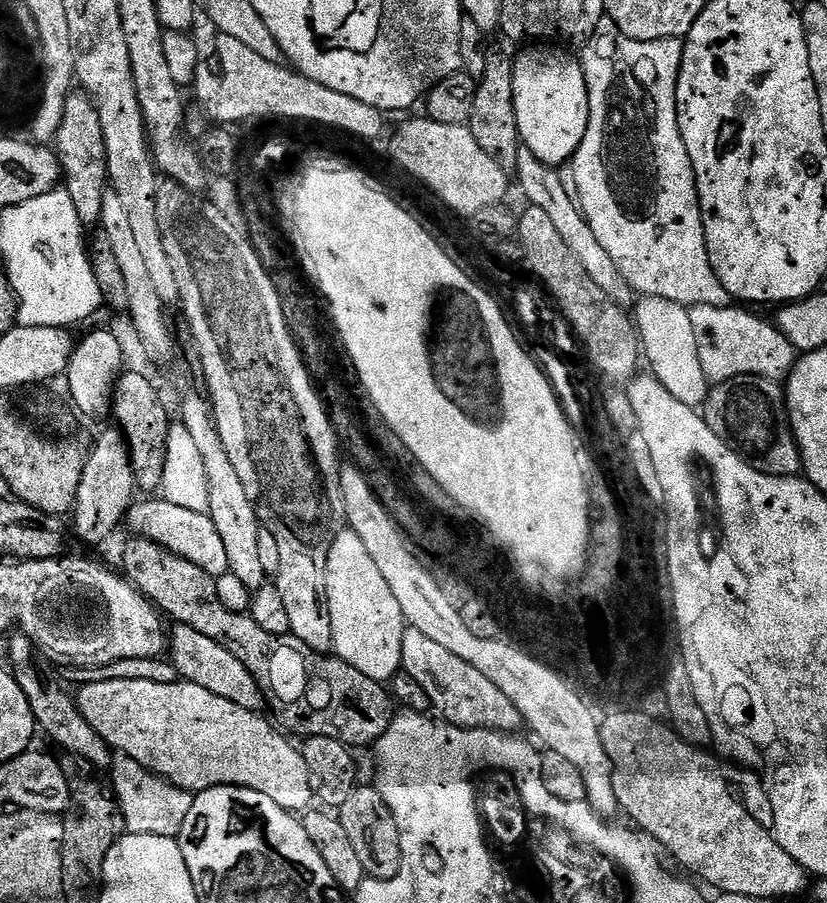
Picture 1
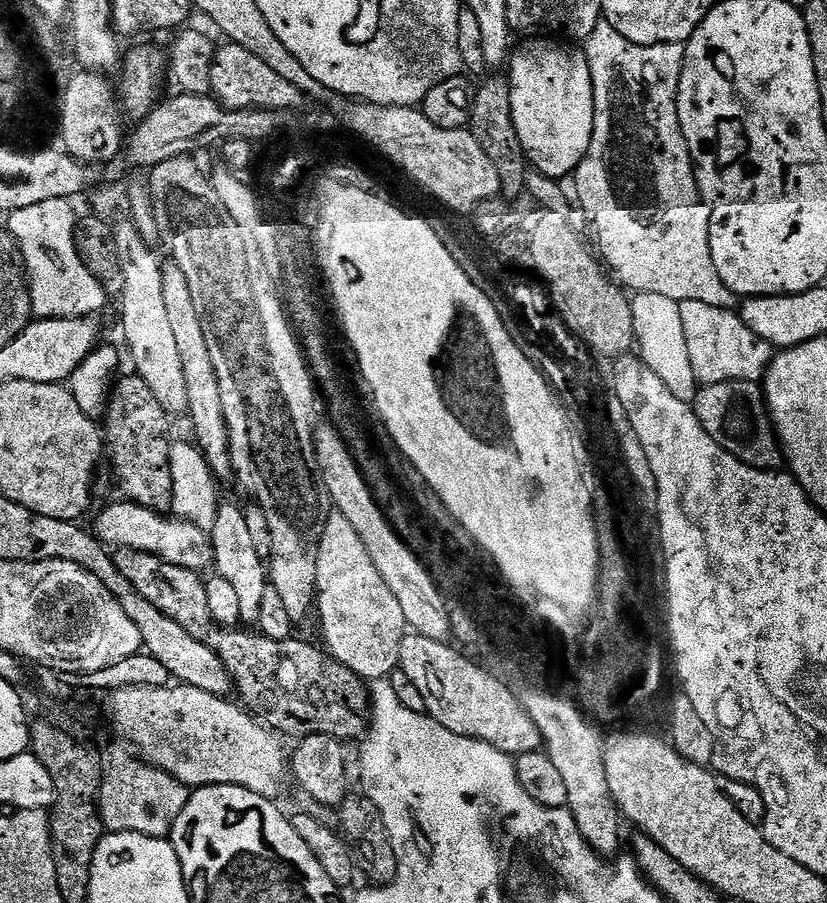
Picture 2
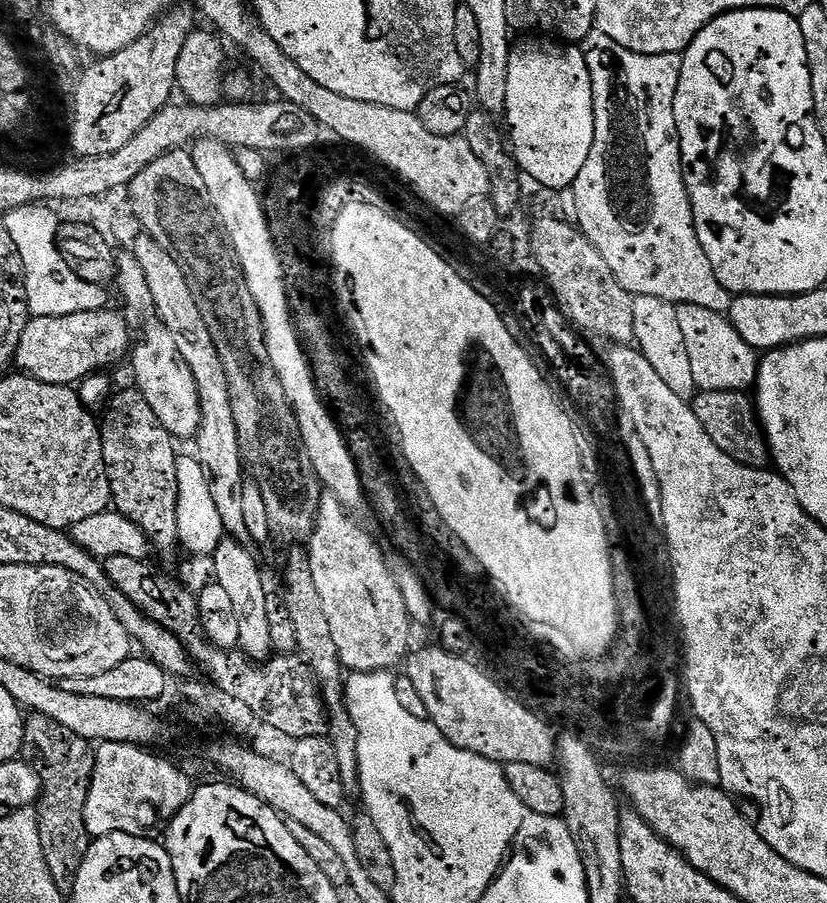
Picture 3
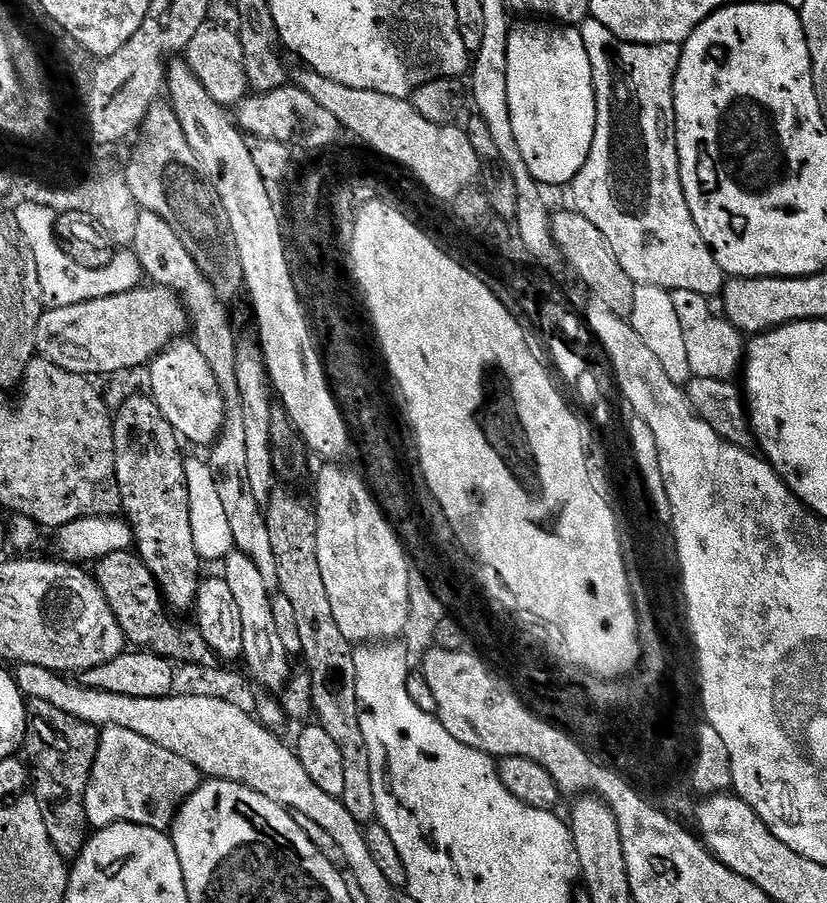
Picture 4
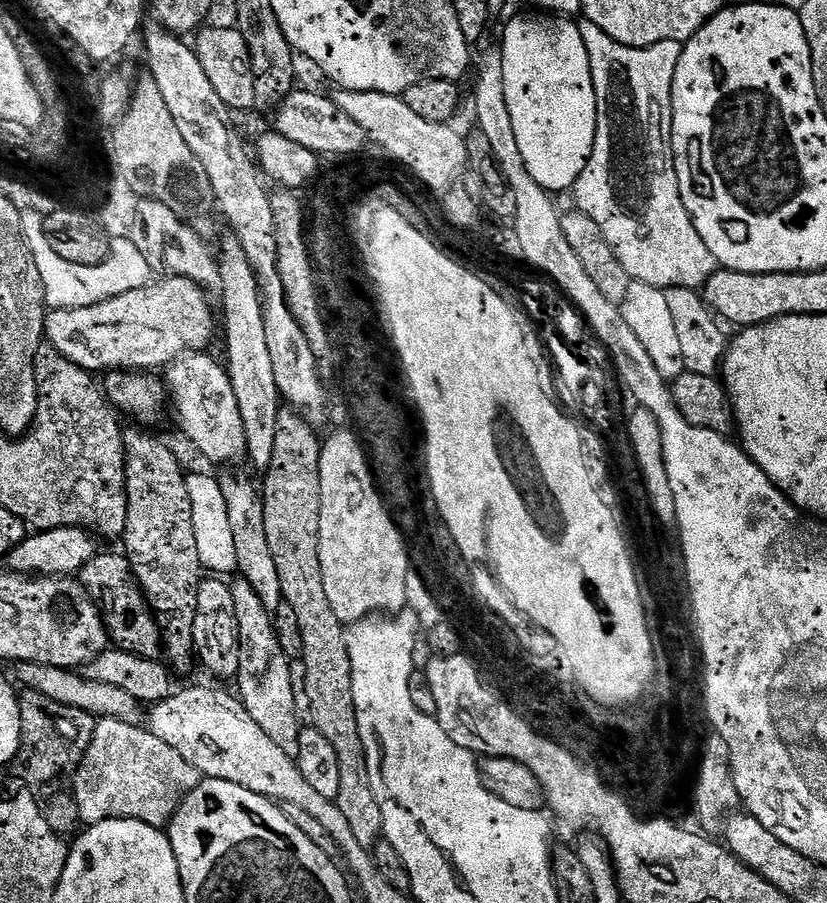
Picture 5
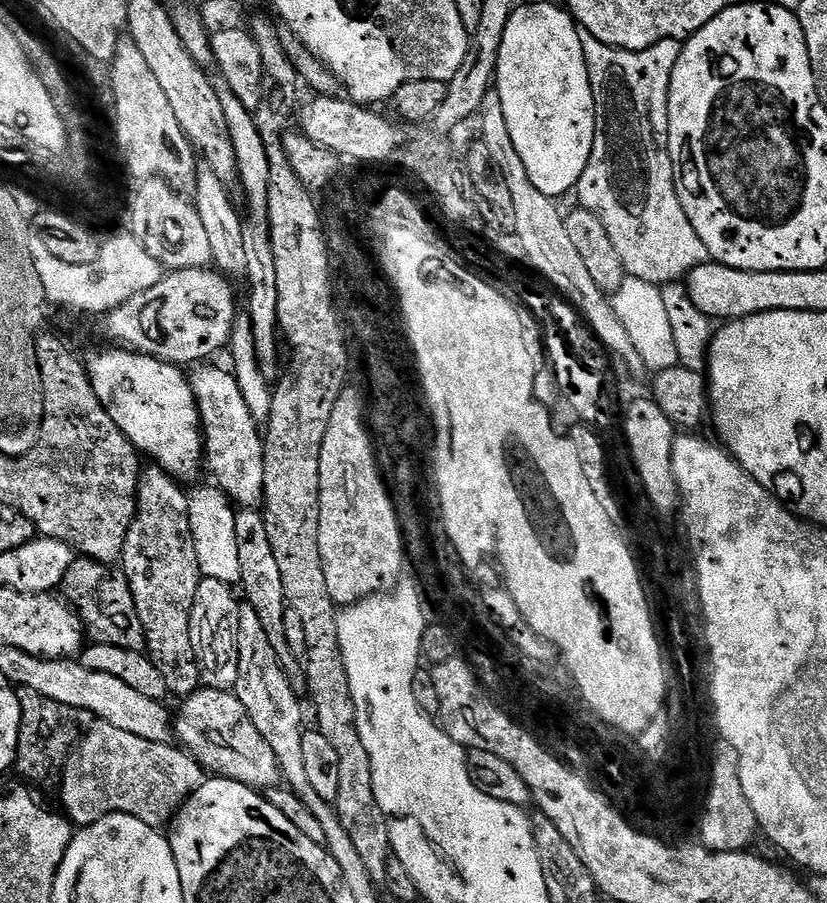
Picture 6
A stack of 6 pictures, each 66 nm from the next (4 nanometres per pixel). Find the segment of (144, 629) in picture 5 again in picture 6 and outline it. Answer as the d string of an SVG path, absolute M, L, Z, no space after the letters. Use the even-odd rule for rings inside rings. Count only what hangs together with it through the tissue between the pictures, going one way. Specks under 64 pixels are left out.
M78 558L66 570L66 578L62 585L62 595L78 613L84 623L87 639L94 644L106 646L122 646L122 650L144 652L146 634L141 620L138 618L138 606L134 606L134 594L130 594L130 586L123 571L116 570L111 576L109 565L100 564L97 560Z

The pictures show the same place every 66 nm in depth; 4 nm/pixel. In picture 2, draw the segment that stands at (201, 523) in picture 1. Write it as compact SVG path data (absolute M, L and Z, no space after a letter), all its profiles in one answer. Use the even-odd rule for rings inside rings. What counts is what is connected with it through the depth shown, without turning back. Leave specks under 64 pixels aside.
M123 503L112 505L97 518L94 535L101 544L112 550L133 548L139 552L149 552L170 562L170 566L178 566L191 572L204 574L208 567L213 567L216 551L212 548L212 538L205 529L204 532L200 529L203 527L199 523L173 518L141 504Z

